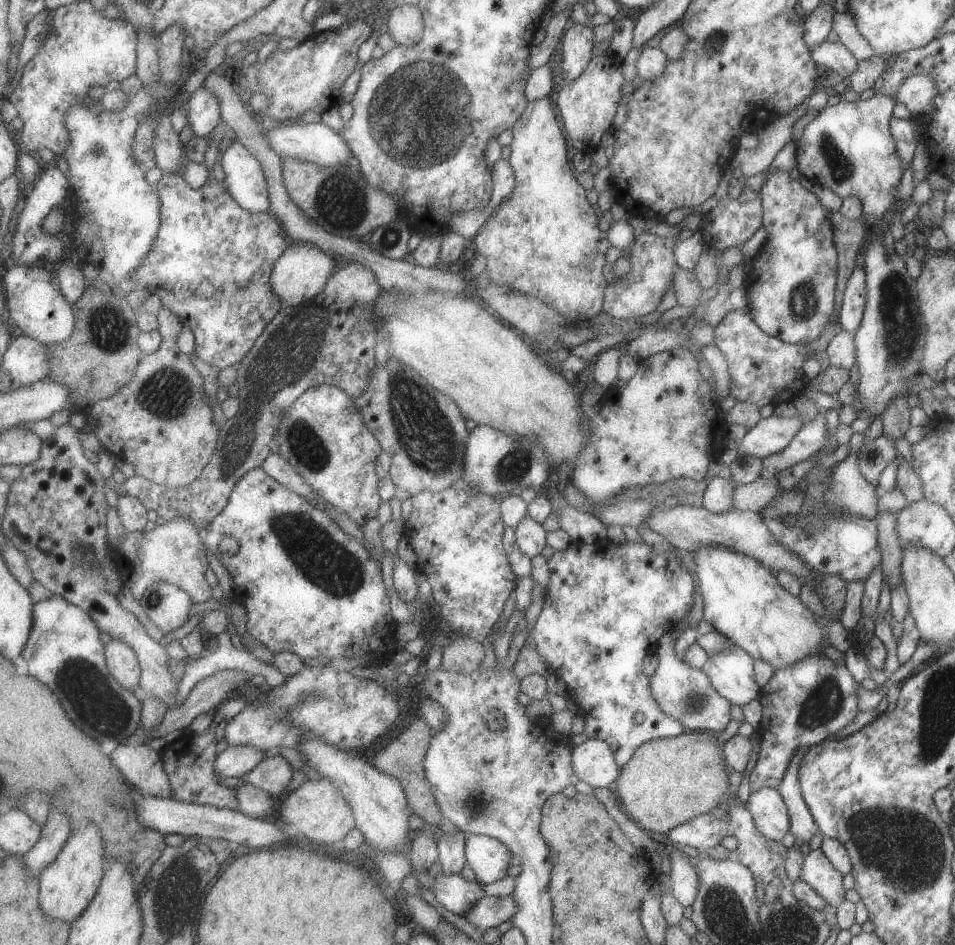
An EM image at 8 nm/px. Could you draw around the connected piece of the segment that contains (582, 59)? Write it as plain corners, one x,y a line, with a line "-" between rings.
575,23
573,26
568,27
562,38
562,44
564,82
575,82
583,74
583,68
587,66
592,58
592,26

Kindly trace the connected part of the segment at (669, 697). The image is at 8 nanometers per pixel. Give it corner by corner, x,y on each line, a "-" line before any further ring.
676,627
657,640
654,651
658,655
658,664
649,677
651,694
659,704
659,708
663,710
663,714
679,720
685,731
707,731
717,735
732,719
729,715
730,702
713,690
703,669
689,668
684,660
679,660
675,656
673,646
679,636

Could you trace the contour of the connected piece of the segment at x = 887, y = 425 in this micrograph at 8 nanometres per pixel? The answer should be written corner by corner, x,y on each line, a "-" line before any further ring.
897,396
889,400
880,416
883,425
882,436
890,442
897,438
904,438
903,433
910,428
910,407
906,397

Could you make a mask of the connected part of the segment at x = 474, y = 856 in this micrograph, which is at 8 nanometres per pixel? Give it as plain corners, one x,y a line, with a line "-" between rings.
471,835
466,840
466,858
482,885
509,877
511,860
515,856
497,838

